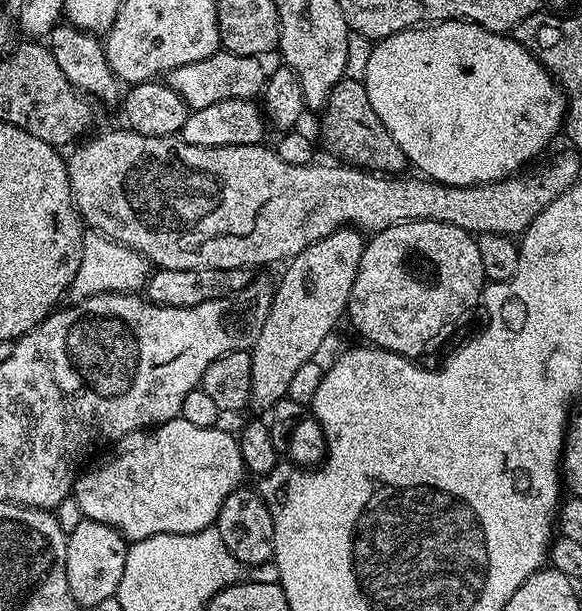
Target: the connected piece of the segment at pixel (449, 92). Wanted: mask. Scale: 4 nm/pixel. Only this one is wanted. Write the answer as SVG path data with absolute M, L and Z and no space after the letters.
M446 19L443 23L409 27L408 30L390 35L387 39L377 40L370 48L364 82L368 101L372 101L376 117L380 117L384 129L392 133L396 145L404 149L407 160L413 166L415 163L425 178L453 187L474 187L478 183L495 183L498 179L508 179L511 175L521 172L527 165L535 162L533 159L553 141L554 134L557 131L559 134L563 130L566 118L566 96L561 86L529 47L521 47L518 40L509 34L489 31L479 23L467 23L464 19Z

